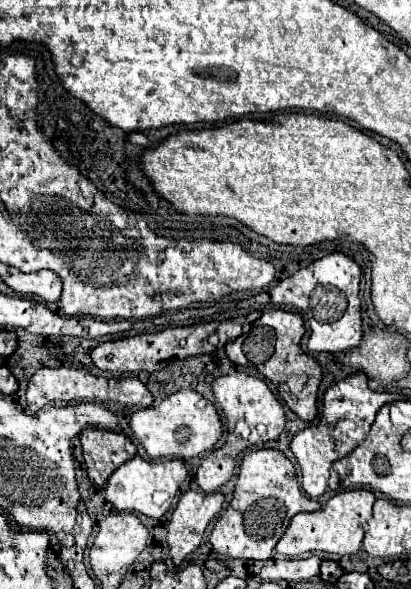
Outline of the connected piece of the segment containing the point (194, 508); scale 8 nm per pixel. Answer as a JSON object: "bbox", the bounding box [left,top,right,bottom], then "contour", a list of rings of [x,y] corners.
{"bbox":[167,489,223,565],"contour":[[[189,489],[181,495],[167,525],[167,543],[175,565],[199,547],[205,527],[223,507],[223,493],[203,493]]]}

